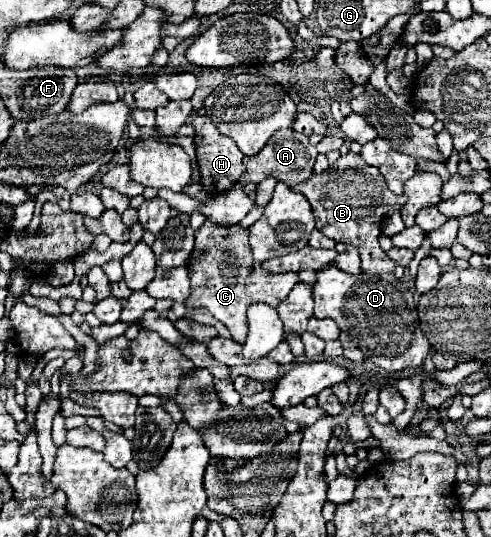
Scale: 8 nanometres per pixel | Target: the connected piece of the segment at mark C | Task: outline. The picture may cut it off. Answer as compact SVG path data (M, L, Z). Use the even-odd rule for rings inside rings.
M206 220L196 232L196 244L192 256L186 264L190 274L190 296L186 298L186 310L208 310L214 318L218 318L230 332L236 342L244 342L246 338L246 308L254 302L264 302L270 306L278 306L286 294L298 282L294 272L270 274L262 268L260 262L254 260L250 244L248 244L248 228L240 224L220 226L212 220Z

